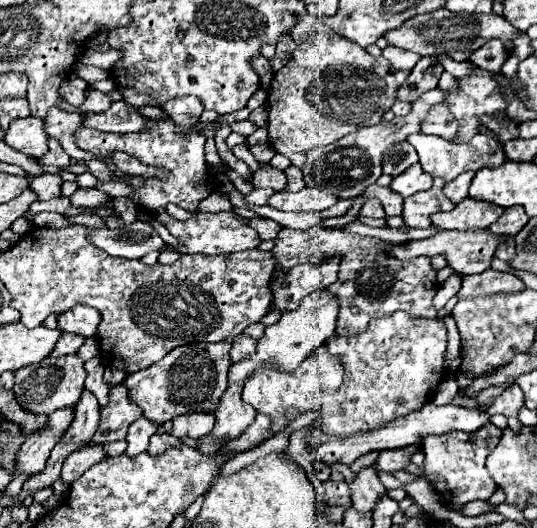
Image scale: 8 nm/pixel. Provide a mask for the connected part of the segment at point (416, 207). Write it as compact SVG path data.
M433 178L433 186L429 190L405 198L403 214L401 214L403 220L405 220L405 226L409 226L409 228L429 228L431 226L429 216L433 212L445 212L445 210L451 210L455 206L443 194L443 186L445 186L445 180Z

